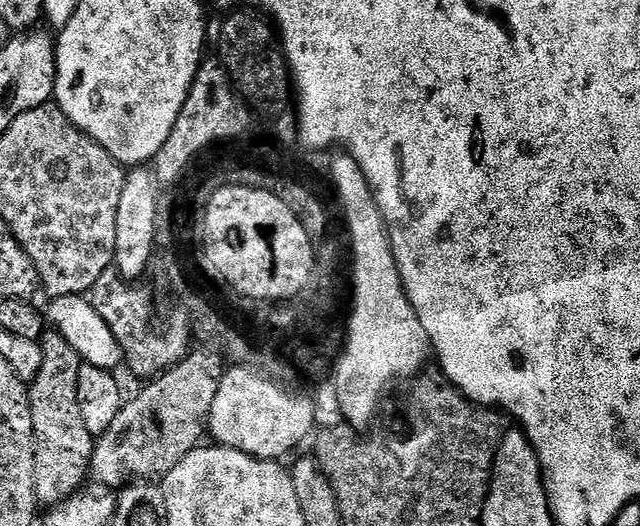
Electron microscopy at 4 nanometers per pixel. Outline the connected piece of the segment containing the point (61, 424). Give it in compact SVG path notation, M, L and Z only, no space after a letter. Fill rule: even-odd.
M56 332L46 333L40 344L43 368L39 368L29 386L31 424L35 440L35 496L42 507L52 508L66 502L72 494L86 485L95 435L87 432L87 423L79 413L79 372L83 365L82 358Z

